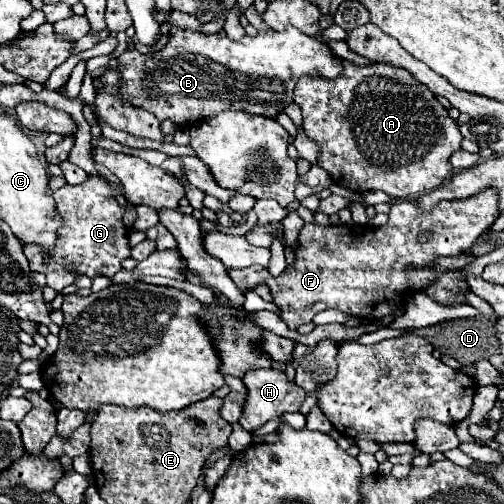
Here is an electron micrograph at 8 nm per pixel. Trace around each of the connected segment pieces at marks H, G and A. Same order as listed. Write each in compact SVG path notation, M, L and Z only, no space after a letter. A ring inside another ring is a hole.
M276 368L248 372L242 380L244 380L246 388L248 388L248 398L246 398L246 404L244 404L244 412L242 412L240 424L248 432L258 430L268 420L272 420L272 418L276 418L276 416L280 416L284 412L298 412L298 408L302 406L302 400L306 398L304 390L296 382L288 380L286 372L276 370Z
M90 176L84 184L64 184L54 192L54 200L58 212L64 216L64 226L58 230L54 258L44 262L38 246L24 246L30 268L44 272L48 286L56 292L76 280L74 272L94 278L96 274L114 276L118 270L122 270L120 262L130 256L128 232L122 222L124 210L118 206L112 190L108 188L108 182L104 178Z
M346 62L346 72L338 80L314 80L302 76L294 88L294 102L302 108L304 132L320 148L318 166L324 168L332 182L352 192L382 190L396 200L406 200L420 192L438 188L450 174L450 154L460 148L462 134L458 124L448 116L448 110L436 96L418 84L410 72L388 64L356 66Z

